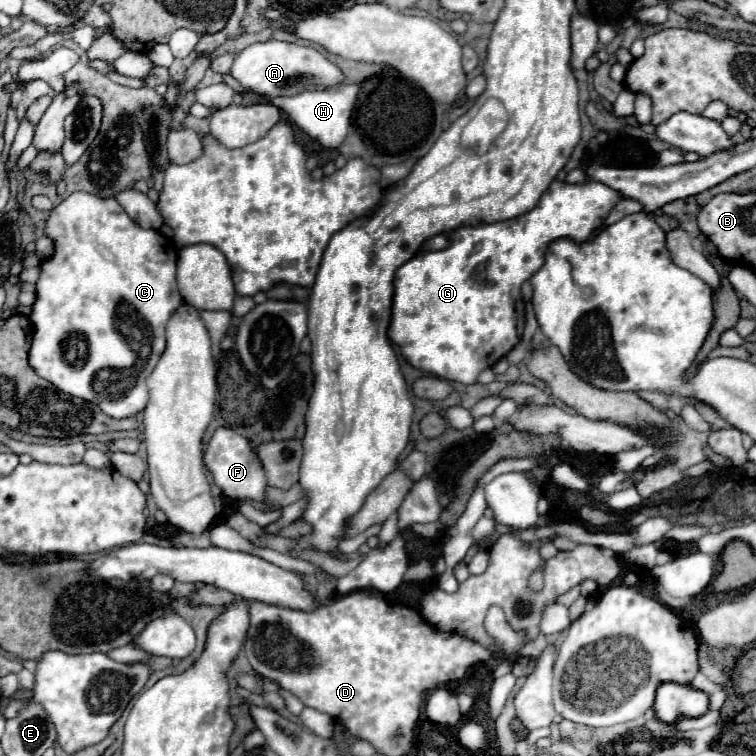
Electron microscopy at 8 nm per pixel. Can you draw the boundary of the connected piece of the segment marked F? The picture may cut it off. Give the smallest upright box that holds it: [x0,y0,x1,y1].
[205,428,269,502]

